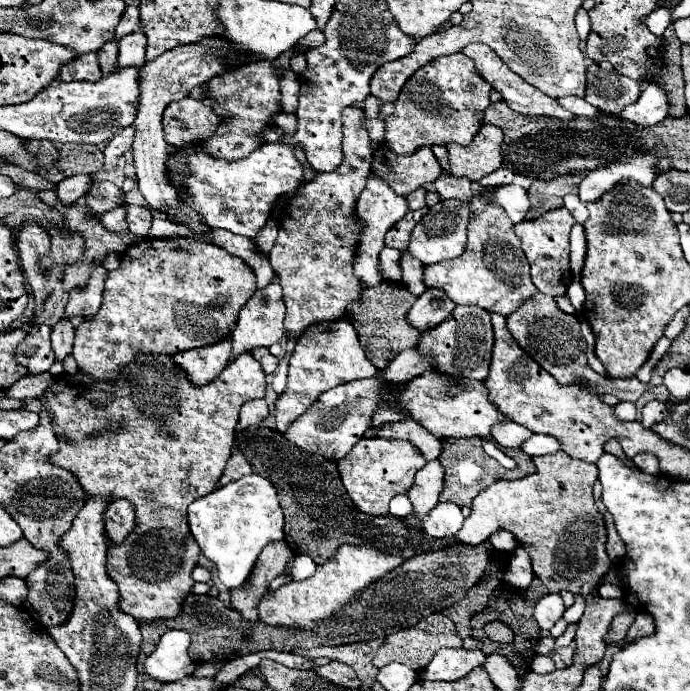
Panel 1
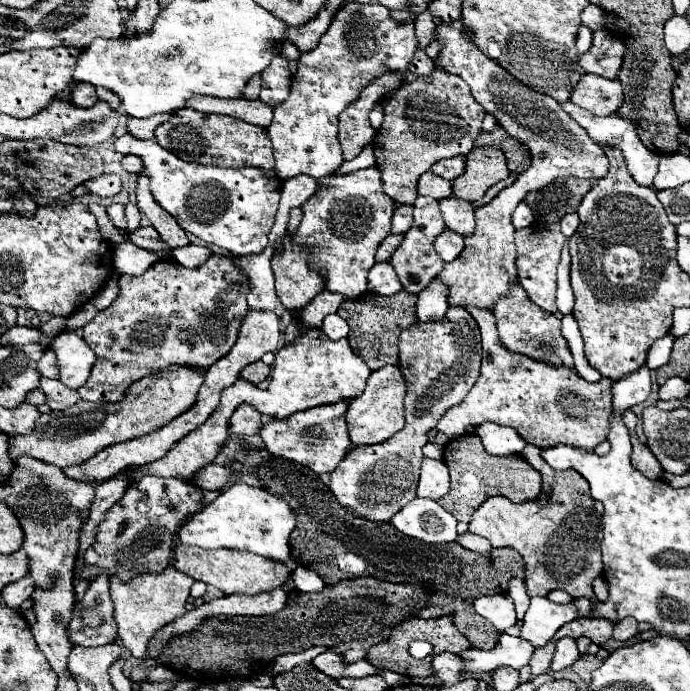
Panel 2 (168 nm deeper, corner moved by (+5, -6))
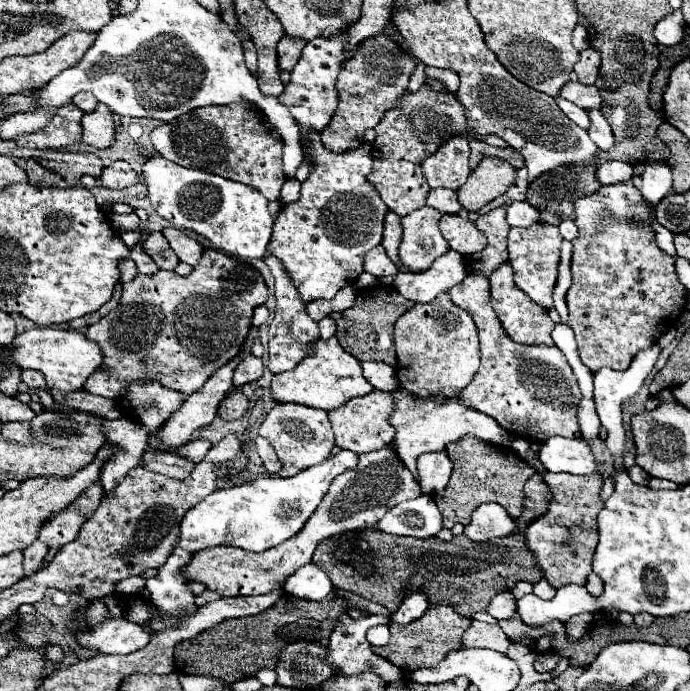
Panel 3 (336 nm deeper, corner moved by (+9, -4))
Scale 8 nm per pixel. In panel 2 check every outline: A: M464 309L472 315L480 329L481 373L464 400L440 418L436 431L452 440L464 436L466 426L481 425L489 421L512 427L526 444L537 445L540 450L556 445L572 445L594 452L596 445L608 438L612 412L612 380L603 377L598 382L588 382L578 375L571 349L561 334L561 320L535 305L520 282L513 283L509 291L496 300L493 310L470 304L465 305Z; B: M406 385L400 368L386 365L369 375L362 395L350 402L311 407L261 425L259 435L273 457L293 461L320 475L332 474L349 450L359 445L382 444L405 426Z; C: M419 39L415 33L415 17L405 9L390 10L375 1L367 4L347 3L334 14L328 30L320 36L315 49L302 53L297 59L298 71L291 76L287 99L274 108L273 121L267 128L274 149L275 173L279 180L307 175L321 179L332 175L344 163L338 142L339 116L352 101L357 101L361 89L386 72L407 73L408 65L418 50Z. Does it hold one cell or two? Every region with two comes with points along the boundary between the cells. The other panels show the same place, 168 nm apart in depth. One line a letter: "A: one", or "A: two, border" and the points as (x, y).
A: two, border (493, 310), (492, 314), (495, 319), (498, 336), (508, 348), (536, 360), (574, 369)
B: two, border (349, 402), (345, 408), (344, 419), (348, 438), (353, 446)
C: one

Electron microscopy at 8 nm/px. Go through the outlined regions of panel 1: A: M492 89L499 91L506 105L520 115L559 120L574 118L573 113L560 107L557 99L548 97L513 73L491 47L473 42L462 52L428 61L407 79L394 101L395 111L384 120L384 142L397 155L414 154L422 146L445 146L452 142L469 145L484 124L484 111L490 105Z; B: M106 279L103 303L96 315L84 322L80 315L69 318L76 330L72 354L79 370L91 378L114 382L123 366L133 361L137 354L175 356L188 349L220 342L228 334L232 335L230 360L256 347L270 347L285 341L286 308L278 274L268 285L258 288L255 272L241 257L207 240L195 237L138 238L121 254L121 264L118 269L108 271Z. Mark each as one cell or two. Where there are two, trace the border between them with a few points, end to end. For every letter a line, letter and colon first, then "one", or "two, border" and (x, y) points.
A: two, border (461, 52), (474, 63), (475, 69), (492, 88)
B: two, border (258, 288), (238, 311), (230, 333)

